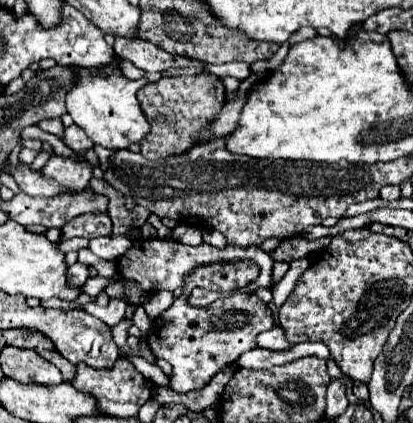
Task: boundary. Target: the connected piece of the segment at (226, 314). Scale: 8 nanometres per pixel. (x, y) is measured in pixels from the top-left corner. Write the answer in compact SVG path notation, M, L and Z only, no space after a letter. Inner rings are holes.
M254 294L222 296L206 308L192 308L188 298L178 296L162 318L152 322L148 344L156 358L170 362L170 388L186 394L204 388L222 368L234 364L244 352L258 348L256 336L270 328L274 328L272 310Z

